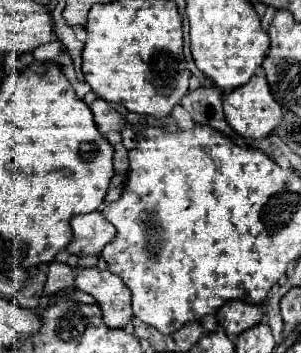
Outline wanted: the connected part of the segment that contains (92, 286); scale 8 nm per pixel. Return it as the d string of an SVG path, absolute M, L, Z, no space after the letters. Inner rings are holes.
M73 268L75 288L91 294L103 312L105 324L113 328L125 328L133 316L131 312L131 292L125 284L115 278L109 270L93 268Z

